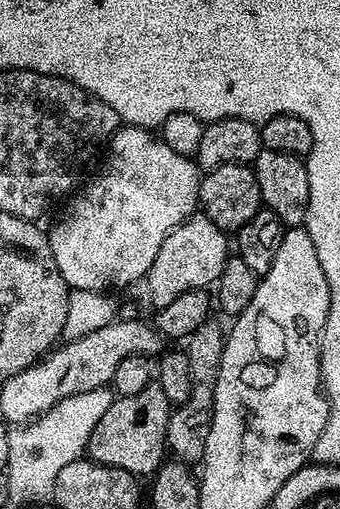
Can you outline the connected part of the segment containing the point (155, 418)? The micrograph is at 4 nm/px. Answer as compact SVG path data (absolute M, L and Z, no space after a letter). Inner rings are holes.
M156 382L140 390L140 394L118 396L108 406L104 418L96 422L96 430L88 449L89 459L109 468L131 472L136 478L153 477L164 463L162 452L166 448L166 431L171 411L170 399Z

